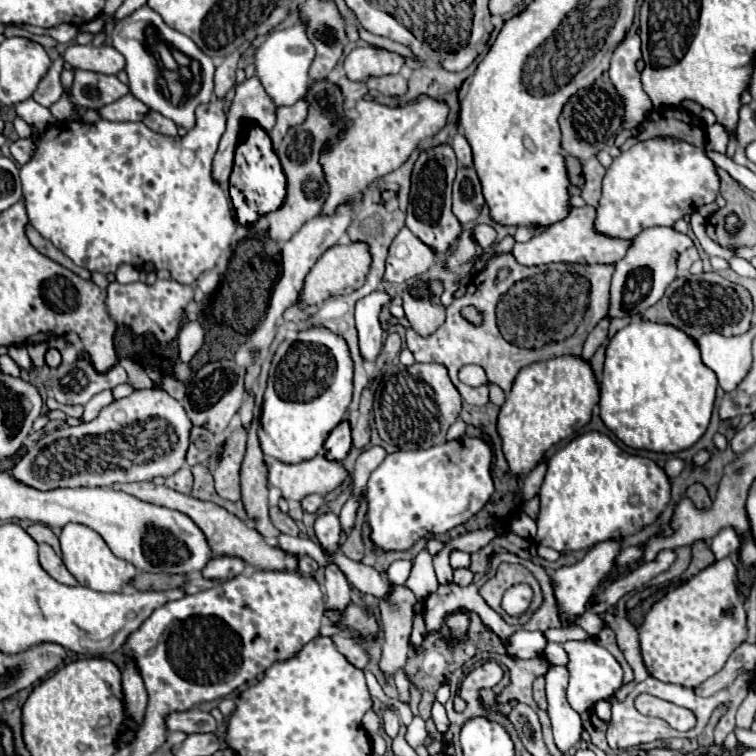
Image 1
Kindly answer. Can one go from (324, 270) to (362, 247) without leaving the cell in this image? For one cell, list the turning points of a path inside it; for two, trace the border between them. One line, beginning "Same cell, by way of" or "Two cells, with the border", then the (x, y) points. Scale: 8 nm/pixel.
Same cell, by way of (346, 268)

